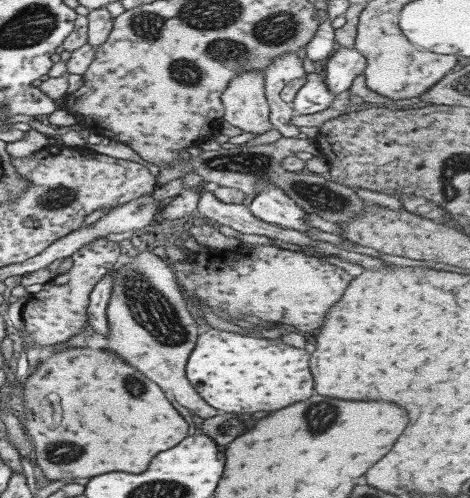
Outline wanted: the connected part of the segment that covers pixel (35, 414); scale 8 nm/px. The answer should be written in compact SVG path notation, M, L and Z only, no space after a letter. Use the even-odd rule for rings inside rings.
M69 348L48 355L43 353L33 372L25 377L23 391L19 396L23 402L22 414L26 419L25 427L23 425L22 428L25 428L25 433L33 443L33 453L29 459L49 481L93 478L115 470L141 474L147 470L147 464L151 463L151 458L157 452L179 444L187 436L187 422L165 399L159 386L137 372L133 366L125 366L123 360L102 349Z

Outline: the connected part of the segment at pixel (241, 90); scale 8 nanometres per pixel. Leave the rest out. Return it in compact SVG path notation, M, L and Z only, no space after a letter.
M259 70L241 72L229 80L220 96L224 106L222 121L255 136L272 128L268 122L269 106L263 94L263 74Z

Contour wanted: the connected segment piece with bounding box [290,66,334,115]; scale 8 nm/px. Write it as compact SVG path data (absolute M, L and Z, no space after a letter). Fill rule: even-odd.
M308 66L303 78L304 82L290 104L293 114L313 114L330 106L334 97L325 88L325 78Z

